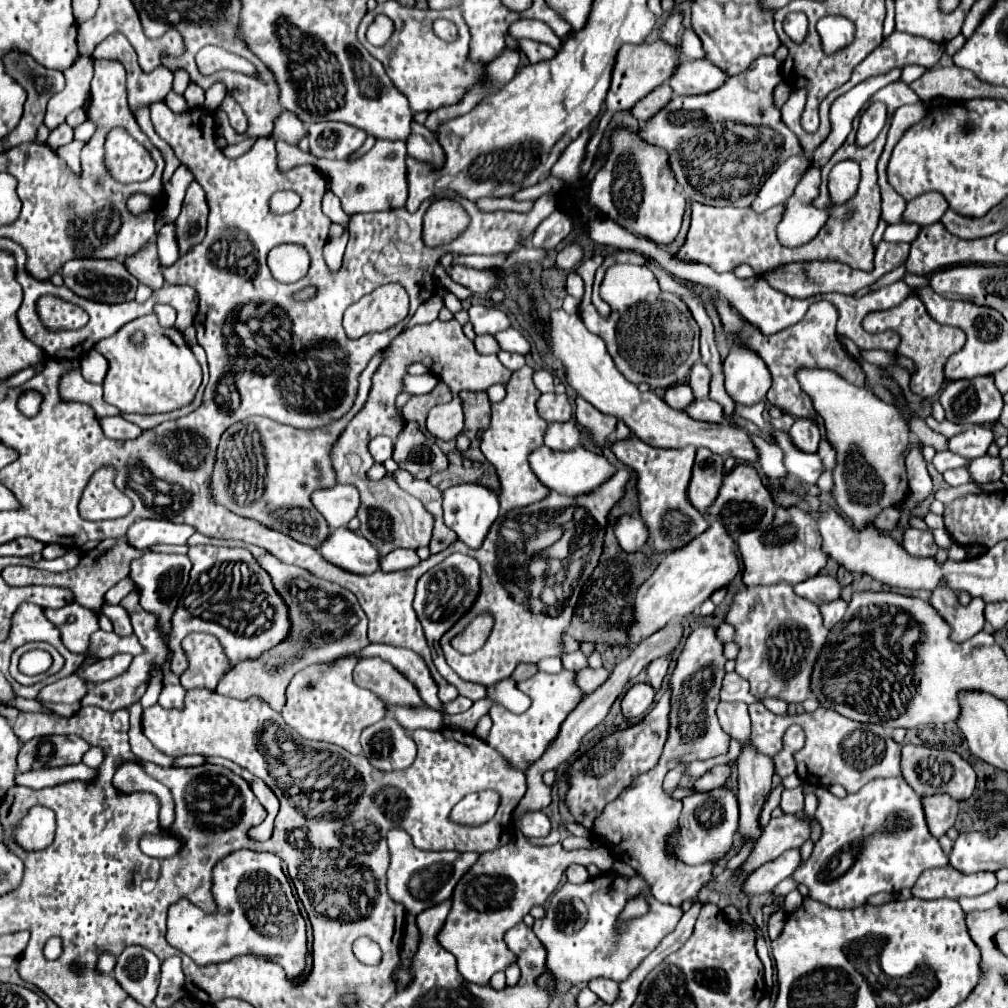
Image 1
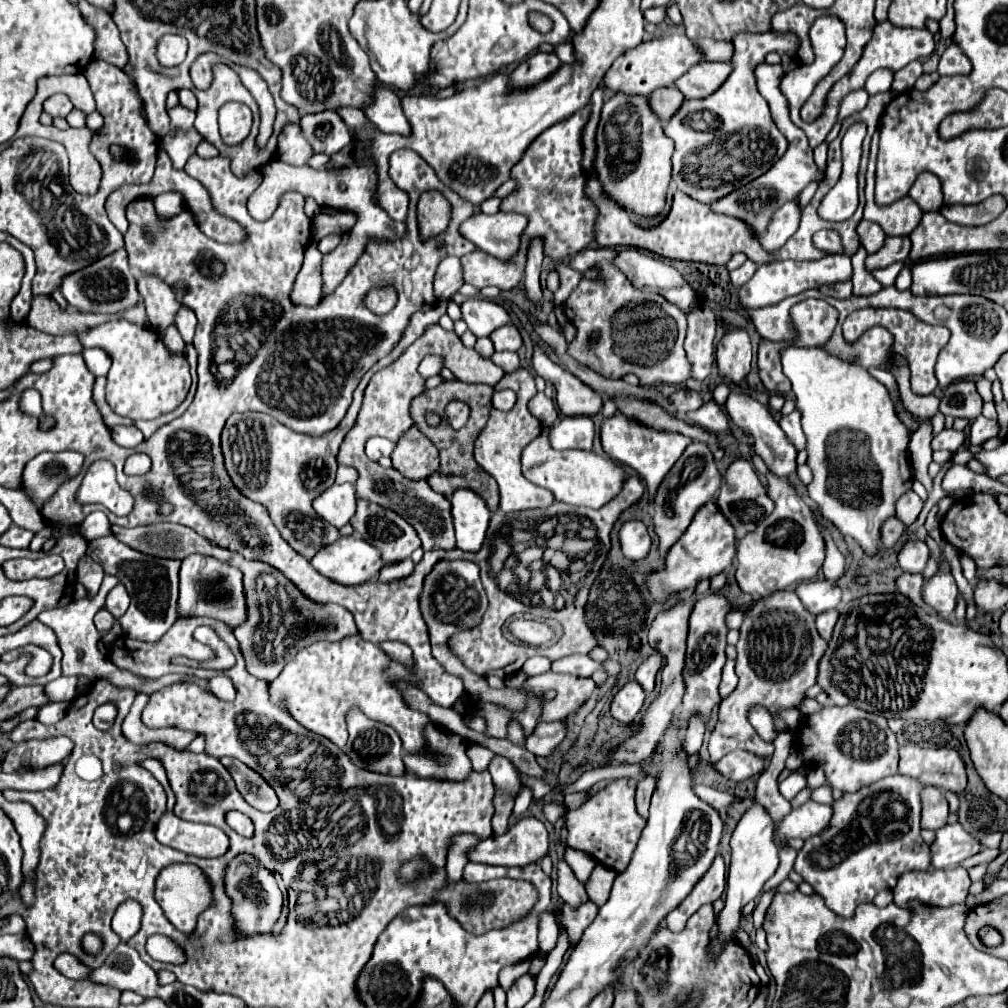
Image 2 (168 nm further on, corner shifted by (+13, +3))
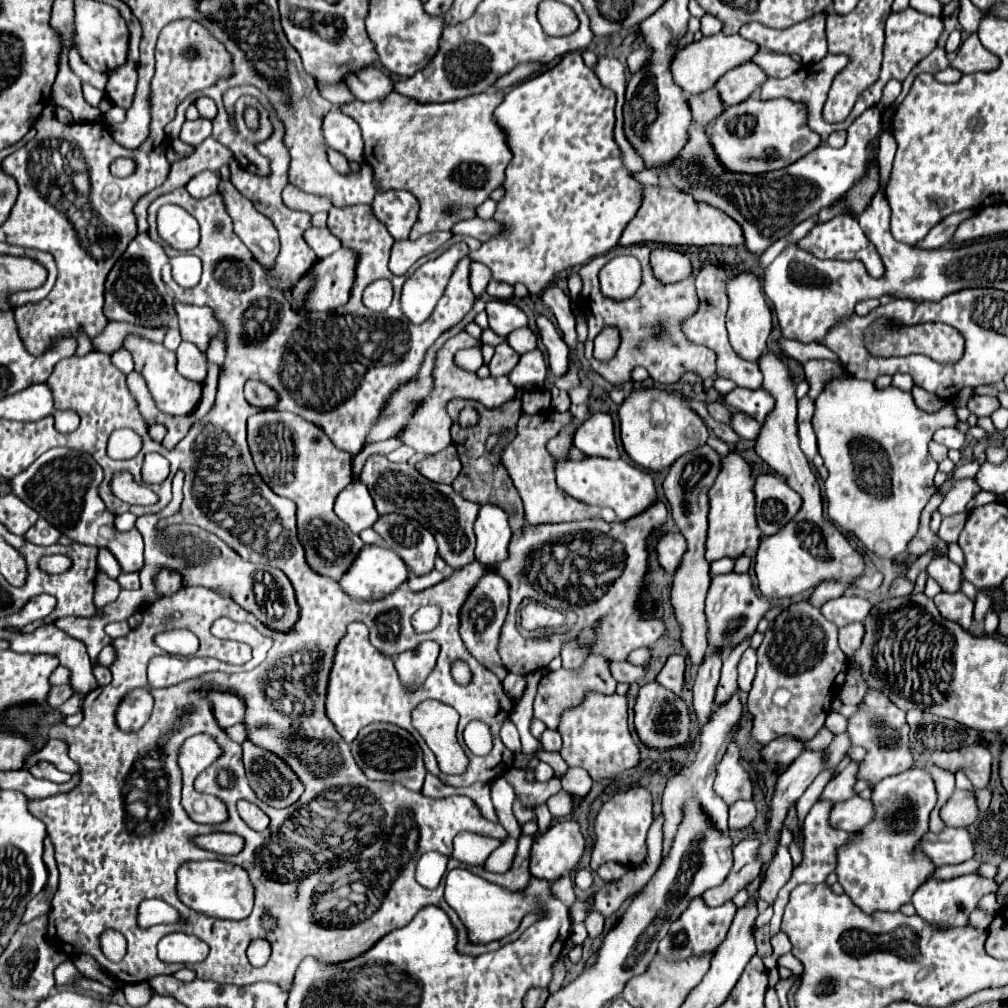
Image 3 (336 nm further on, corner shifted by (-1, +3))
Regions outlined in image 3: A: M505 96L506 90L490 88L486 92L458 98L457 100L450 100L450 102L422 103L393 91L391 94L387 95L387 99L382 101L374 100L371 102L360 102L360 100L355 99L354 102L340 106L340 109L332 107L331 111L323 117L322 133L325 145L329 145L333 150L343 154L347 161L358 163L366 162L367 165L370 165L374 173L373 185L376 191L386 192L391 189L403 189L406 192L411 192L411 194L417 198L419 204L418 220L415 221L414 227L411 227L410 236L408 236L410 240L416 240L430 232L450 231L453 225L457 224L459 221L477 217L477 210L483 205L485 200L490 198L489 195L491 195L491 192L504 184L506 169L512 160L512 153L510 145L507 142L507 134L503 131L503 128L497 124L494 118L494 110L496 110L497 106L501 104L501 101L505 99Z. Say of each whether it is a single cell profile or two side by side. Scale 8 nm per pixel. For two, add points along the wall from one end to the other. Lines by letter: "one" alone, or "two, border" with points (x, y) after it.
A: two, border (340, 109), (360, 129), (363, 142), (363, 159), (365, 161)

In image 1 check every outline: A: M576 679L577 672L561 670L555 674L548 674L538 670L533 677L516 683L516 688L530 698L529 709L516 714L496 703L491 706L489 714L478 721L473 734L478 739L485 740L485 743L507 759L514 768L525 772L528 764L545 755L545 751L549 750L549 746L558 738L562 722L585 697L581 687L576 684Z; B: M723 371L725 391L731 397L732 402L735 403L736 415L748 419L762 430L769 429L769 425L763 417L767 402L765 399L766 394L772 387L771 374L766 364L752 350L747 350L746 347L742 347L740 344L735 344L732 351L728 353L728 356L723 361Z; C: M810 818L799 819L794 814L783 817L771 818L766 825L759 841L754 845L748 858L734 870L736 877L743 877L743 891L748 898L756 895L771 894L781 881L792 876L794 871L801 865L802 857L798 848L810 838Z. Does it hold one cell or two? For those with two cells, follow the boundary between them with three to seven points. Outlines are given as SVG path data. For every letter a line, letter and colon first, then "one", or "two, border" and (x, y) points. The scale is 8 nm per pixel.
A: two, border (489, 714), (491, 722), (486, 739)
B: two, border (764, 399), (751, 405), (735, 403)
C: two, border (797, 849), (784, 850), (772, 860), (764, 862), (744, 878)

